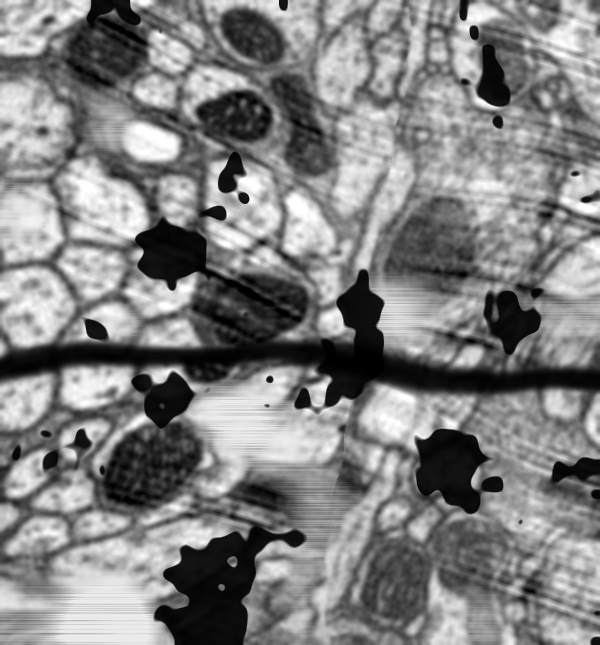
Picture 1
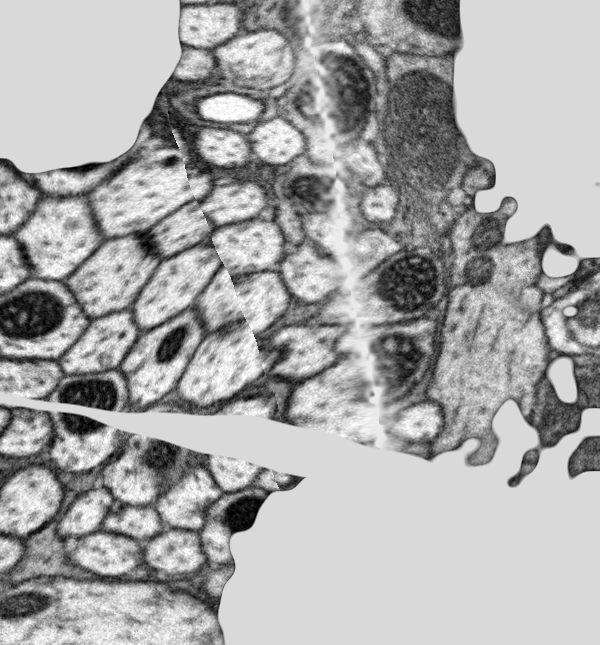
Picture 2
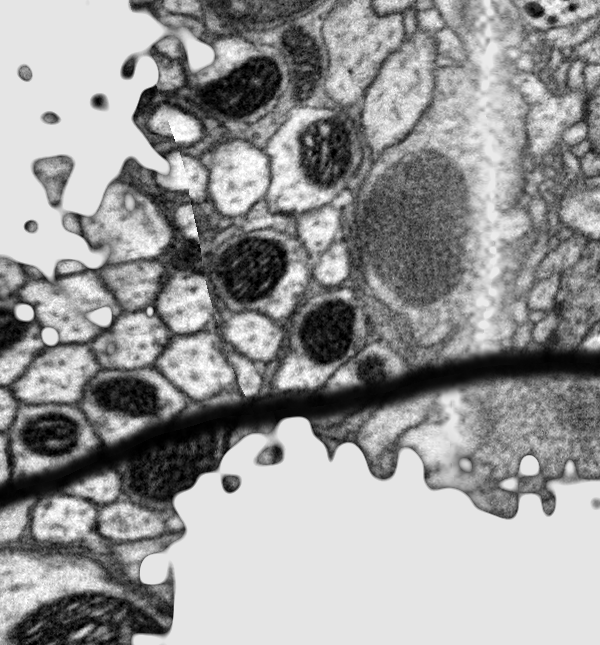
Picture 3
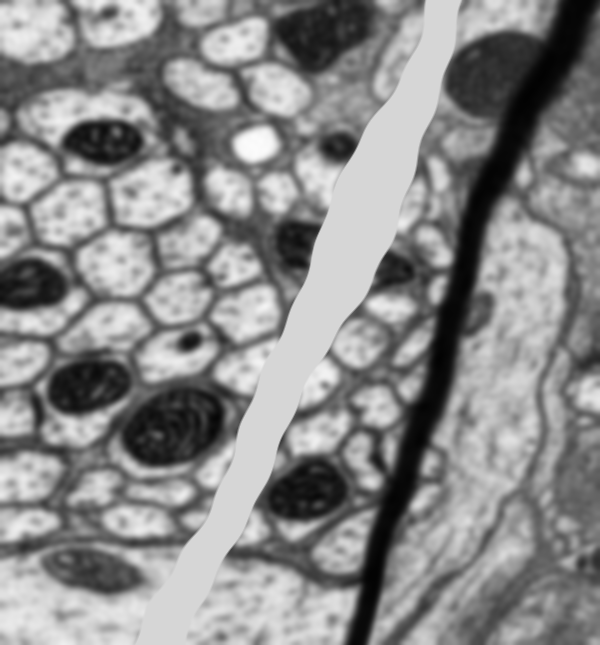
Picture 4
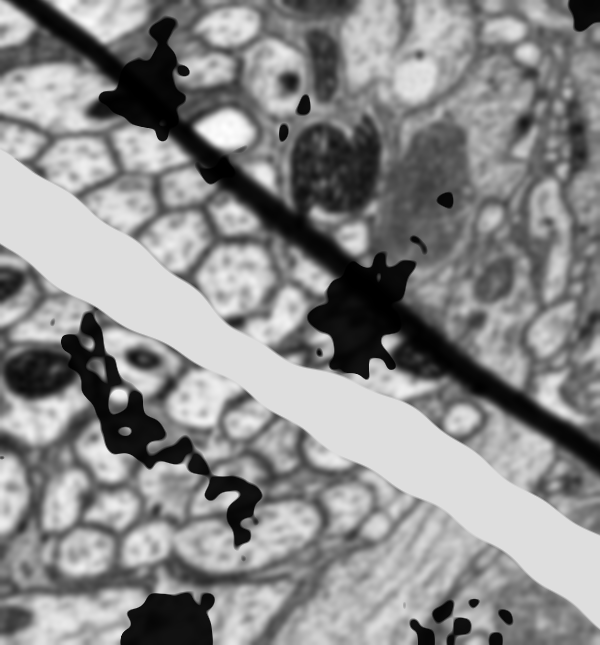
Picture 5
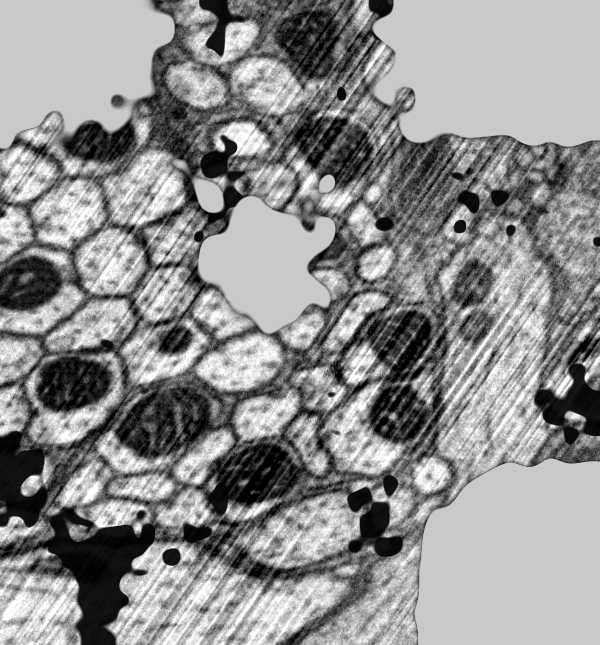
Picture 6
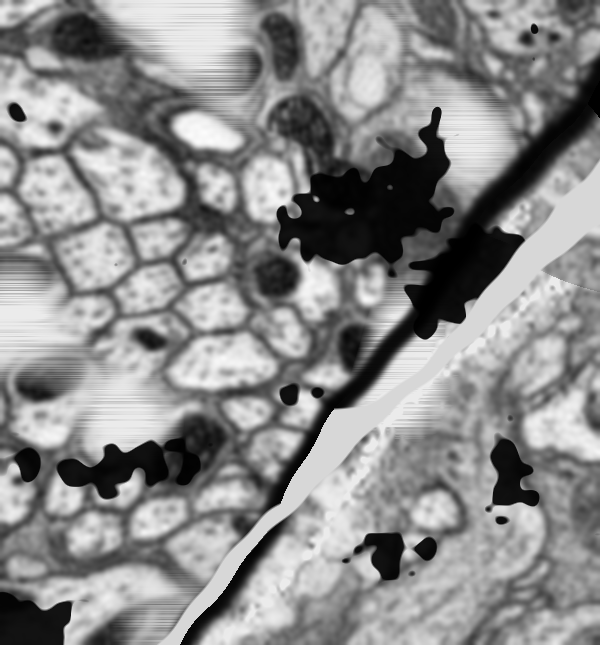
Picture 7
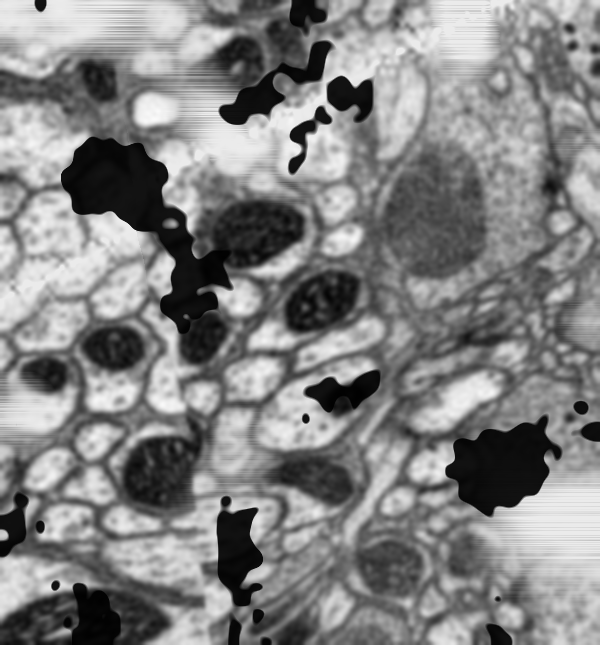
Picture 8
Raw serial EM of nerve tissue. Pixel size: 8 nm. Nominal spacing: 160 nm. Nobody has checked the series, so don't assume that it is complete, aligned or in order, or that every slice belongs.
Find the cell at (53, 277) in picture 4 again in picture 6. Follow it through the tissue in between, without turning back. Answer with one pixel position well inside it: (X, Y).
(14, 295)

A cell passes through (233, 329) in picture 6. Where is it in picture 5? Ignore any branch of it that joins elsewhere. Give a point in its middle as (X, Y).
(230, 281)

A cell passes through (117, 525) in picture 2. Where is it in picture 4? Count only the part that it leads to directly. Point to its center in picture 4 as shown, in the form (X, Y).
(175, 493)

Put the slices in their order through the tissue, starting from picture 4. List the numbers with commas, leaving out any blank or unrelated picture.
4, 6, 2, 5, 7, 3, 8, 1

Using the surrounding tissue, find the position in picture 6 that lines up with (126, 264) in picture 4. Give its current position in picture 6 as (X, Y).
(128, 265)

